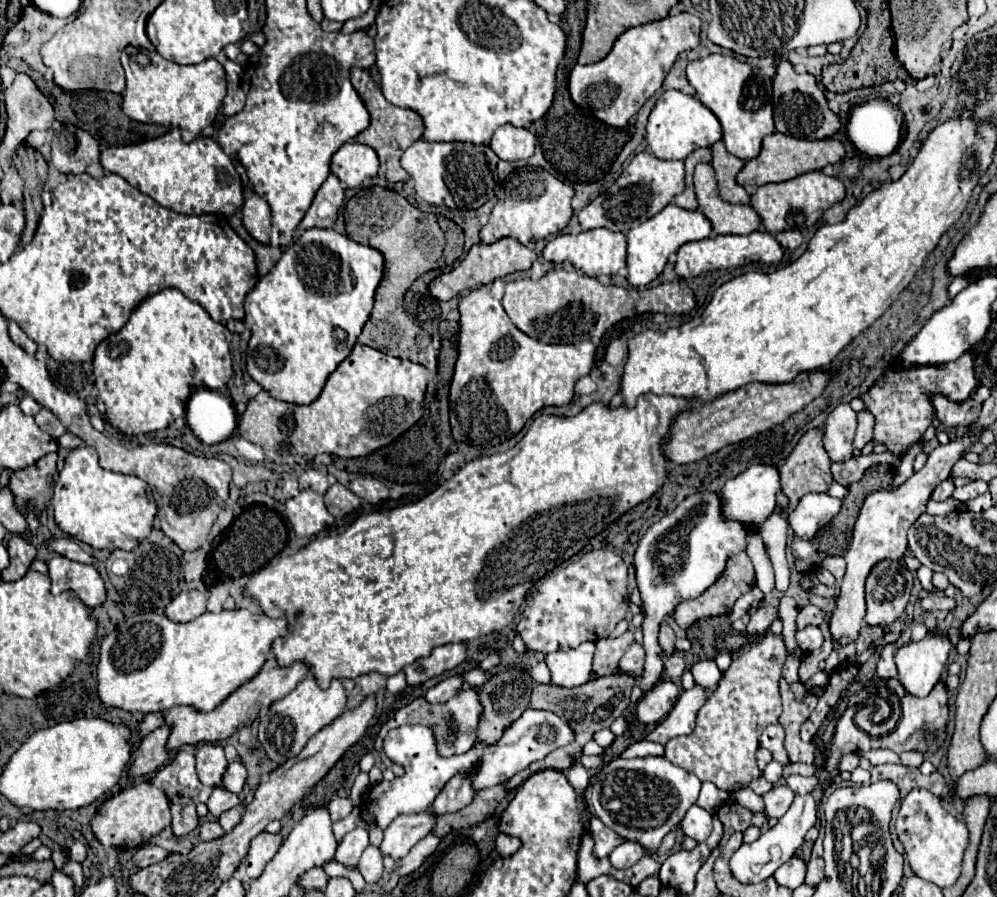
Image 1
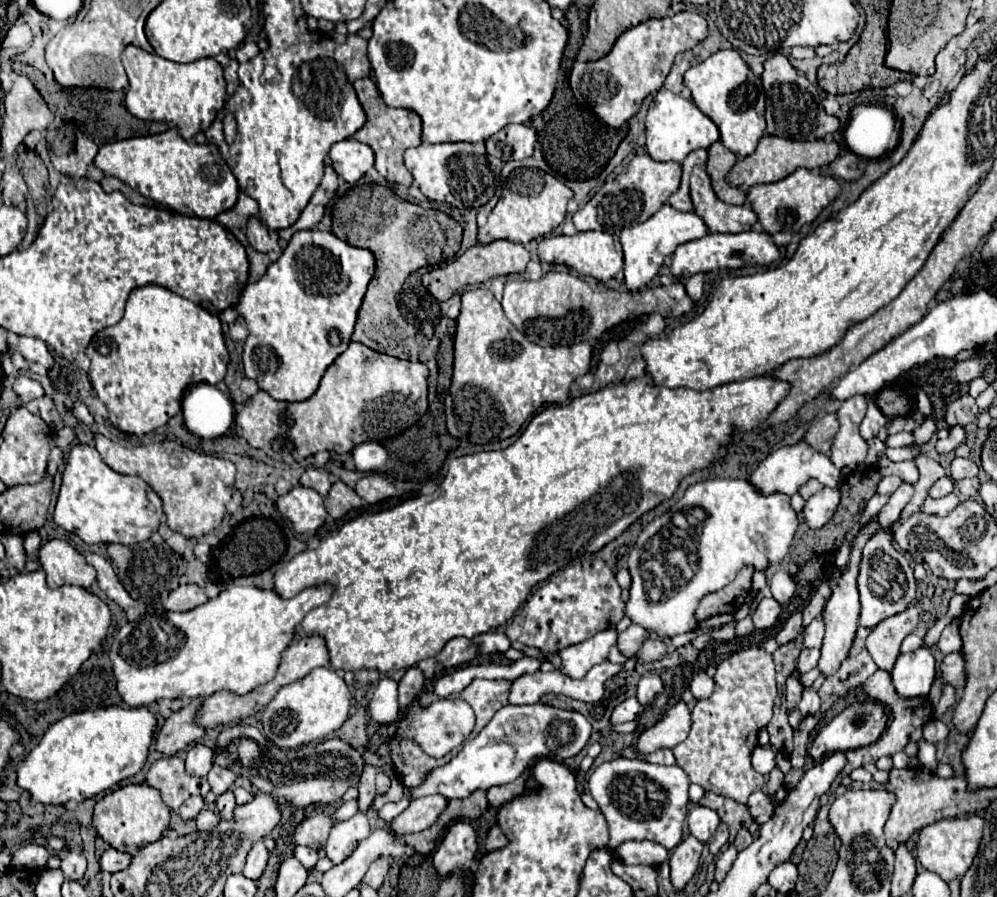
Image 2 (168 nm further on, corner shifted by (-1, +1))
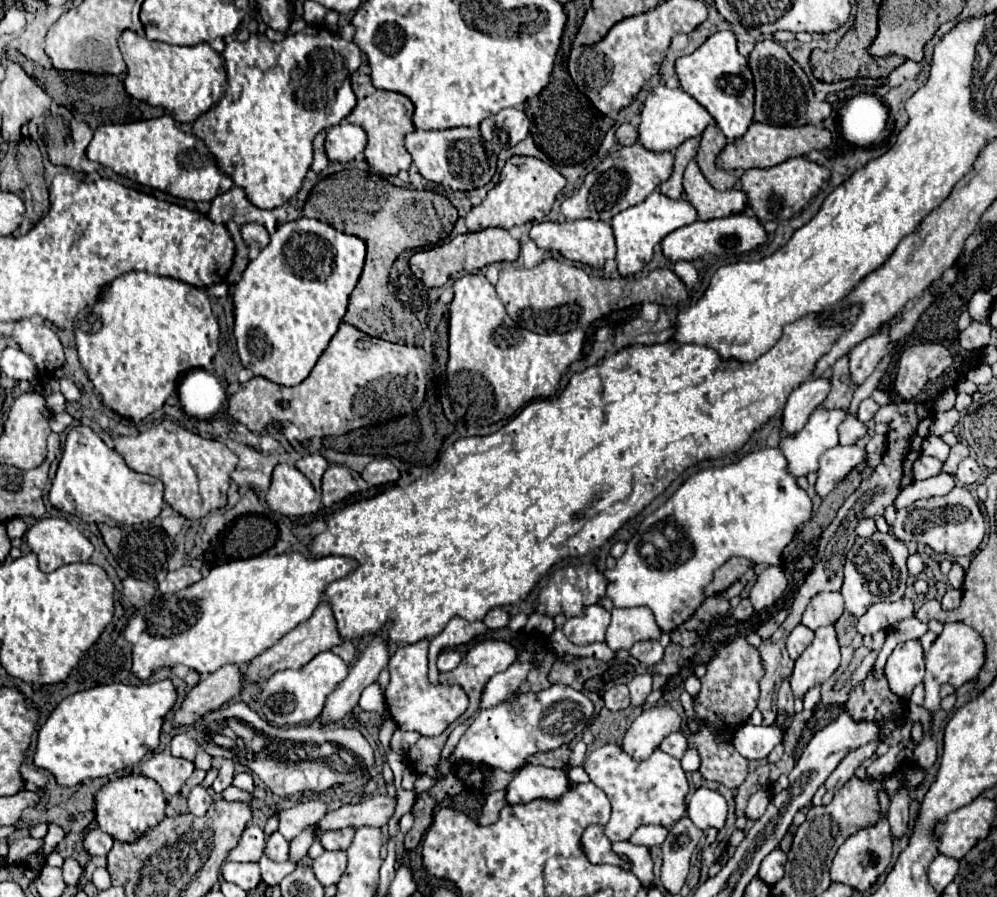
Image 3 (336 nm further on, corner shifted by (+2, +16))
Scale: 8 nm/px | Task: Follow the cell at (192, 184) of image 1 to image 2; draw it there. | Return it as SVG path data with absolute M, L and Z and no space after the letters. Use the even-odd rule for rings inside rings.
M175 127L159 135L107 143L99 149L95 165L105 175L121 179L141 195L191 217L215 219L221 211L231 209L239 195L239 183L227 163L223 163L219 149L213 143L187 143ZM203 171L207 171L207 177Z

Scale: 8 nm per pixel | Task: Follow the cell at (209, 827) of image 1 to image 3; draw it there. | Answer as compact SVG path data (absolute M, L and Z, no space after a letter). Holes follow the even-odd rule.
M196 786L196 788L192 788L192 792L188 796L188 810L194 816L204 816L212 802L214 802L212 794L204 786Z

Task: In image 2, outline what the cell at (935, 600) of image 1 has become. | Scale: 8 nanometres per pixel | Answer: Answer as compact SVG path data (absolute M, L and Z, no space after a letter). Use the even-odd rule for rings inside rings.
M919 605L907 607L903 613L881 621L867 639L867 651L879 669L891 671L901 651L903 639L917 627L923 609Z

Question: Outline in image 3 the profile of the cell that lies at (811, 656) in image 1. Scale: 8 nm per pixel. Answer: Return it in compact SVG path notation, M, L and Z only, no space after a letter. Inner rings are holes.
M798 624L786 640L786 648L788 648L790 658L796 660L812 644L812 640L814 640L814 632L810 628L804 628L804 624Z

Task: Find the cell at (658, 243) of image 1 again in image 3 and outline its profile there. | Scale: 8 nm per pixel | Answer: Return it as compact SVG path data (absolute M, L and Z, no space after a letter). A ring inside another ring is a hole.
M654 190L644 202L630 206L626 210L622 210L620 214L616 214L612 218L612 230L614 230L614 238L616 238L616 262L618 262L618 272L622 276L630 276L638 270L642 270L650 260L652 260L652 250L654 246L670 232L692 224L698 220L698 214L694 210L694 206L684 200L672 200L668 196L664 196L662 192Z

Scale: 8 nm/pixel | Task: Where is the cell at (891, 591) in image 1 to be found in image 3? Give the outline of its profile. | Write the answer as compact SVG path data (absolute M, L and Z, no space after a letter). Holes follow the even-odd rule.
M876 532L872 538L856 538L844 564L844 584L840 594L844 596L844 608L860 618L876 602L896 602L904 596L908 570L906 570L908 550L906 544L892 534Z

